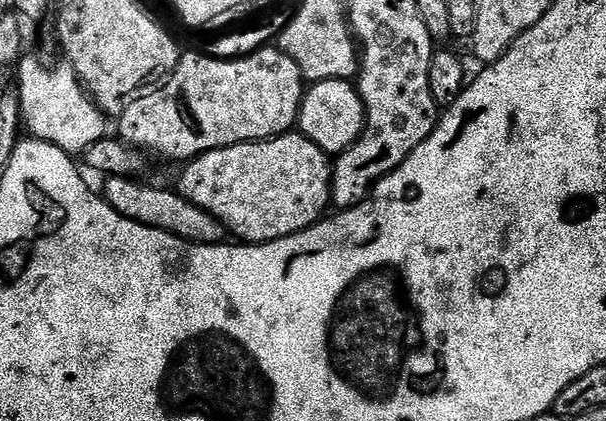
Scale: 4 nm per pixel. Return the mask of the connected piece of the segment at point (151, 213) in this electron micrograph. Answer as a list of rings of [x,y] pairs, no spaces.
[[[108,176],[101,188],[104,201],[120,213],[125,219],[133,219],[145,227],[160,229],[179,237],[182,241],[192,241],[194,245],[222,245],[225,241],[225,230],[209,211],[189,203],[183,194],[171,189],[158,189],[155,185],[142,185],[139,179]]]

